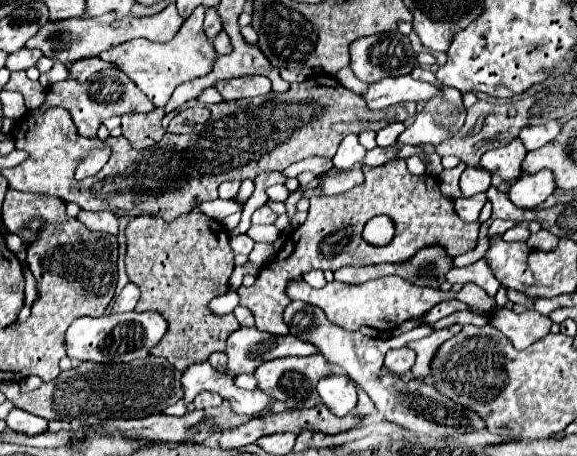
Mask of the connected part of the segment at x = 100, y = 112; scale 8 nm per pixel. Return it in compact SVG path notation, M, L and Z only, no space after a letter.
M113 69L113 77L107 77L103 81L85 81L79 83L75 79L65 79L59 83L53 83L51 87L47 87L47 95L45 95L45 103L41 105L43 111L51 109L51 107L63 107L71 113L79 133L87 139L95 139L97 137L97 129L101 127L101 123L111 117L111 115L125 115L125 113L147 113L151 111L155 105L147 99L147 95L135 87L135 83L119 69Z

